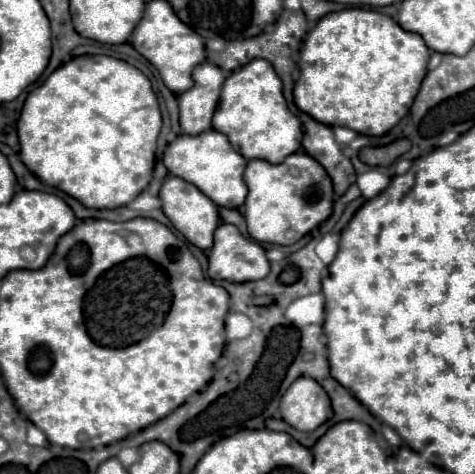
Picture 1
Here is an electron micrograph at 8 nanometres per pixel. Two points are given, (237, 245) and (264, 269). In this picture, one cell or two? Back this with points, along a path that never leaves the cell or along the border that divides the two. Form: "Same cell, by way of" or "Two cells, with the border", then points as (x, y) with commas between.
Same cell, by way of (255, 252)

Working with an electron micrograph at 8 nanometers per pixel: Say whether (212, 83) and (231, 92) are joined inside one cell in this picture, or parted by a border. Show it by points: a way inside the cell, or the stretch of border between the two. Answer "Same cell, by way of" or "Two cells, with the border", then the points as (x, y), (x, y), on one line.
Two cells, with the border (212, 128), (212, 119), (215, 110), (217, 109), (217, 104), (219, 103), (221, 90), (224, 86), (224, 81), (227, 79), (228, 73)

